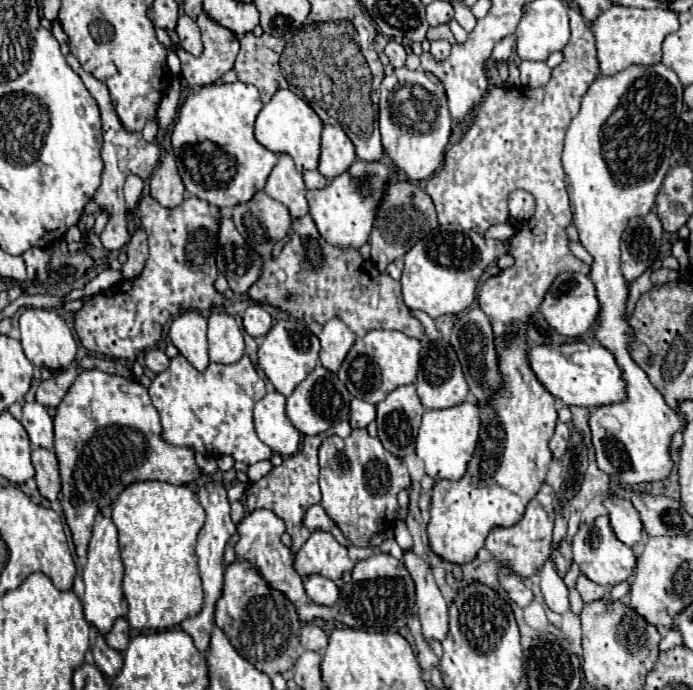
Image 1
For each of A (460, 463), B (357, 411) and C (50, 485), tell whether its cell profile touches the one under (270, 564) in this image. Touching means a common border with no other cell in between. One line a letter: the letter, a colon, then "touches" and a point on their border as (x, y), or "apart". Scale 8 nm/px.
A: apart
B: apart
C: apart

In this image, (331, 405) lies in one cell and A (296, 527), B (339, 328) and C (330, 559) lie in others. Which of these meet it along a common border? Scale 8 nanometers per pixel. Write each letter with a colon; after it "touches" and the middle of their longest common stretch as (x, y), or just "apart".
A: touches (326, 430)
B: touches (327, 368)
C: apart

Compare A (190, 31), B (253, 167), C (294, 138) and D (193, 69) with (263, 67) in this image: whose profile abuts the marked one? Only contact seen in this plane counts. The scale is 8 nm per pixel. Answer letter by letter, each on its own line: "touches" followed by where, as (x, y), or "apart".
A: apart
B: touches (254, 86)
C: touches (273, 94)
D: touches (238, 52)

